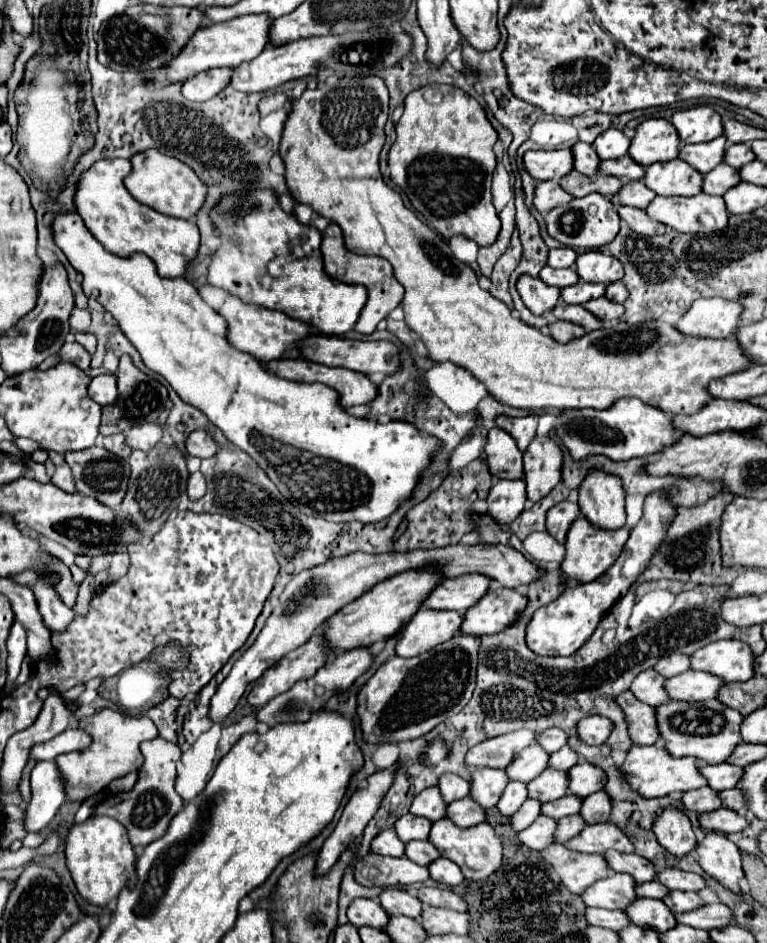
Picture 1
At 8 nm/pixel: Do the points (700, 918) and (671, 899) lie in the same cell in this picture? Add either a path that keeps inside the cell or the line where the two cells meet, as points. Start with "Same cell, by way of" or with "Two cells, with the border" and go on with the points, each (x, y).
Two cells, with the border (674, 914), (686, 914), (687, 912), (693, 911), (694, 909), (697, 909), (698, 907), (702, 907), (702, 905), (704, 905)

